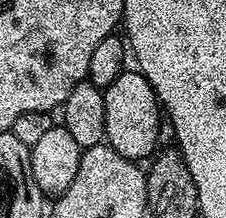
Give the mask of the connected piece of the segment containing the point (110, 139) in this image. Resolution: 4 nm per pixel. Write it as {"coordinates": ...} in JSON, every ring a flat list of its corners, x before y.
{"coordinates":[[126,70,103,91,107,106,105,138,109,147,123,154,123,158,128,160,148,161,159,148,157,139,160,118,163,115,163,109,157,102,157,95,151,82,147,82,147,78,139,70]]}

